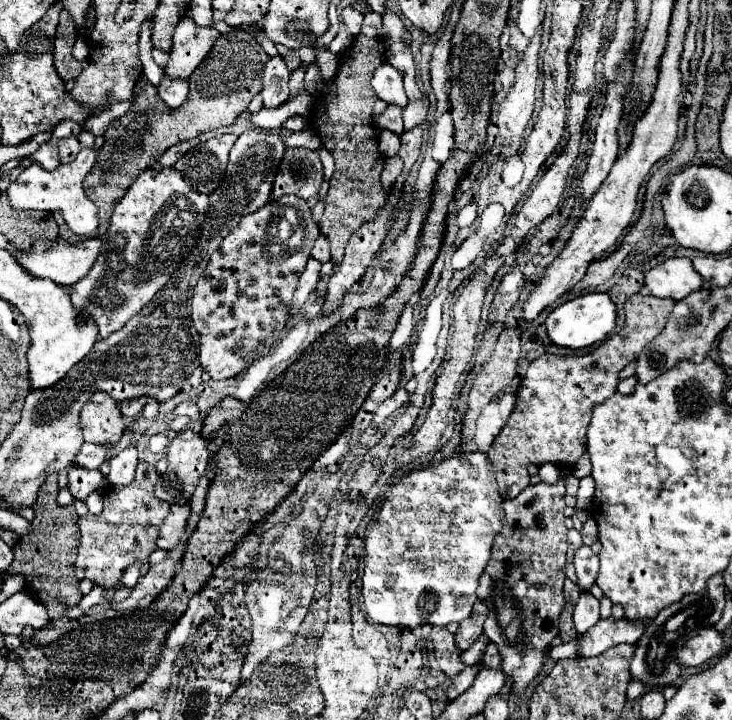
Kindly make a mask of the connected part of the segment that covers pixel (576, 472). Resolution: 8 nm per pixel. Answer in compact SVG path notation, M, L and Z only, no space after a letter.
M586 451L577 461L572 474L578 479L582 479L591 474L592 465L588 452Z

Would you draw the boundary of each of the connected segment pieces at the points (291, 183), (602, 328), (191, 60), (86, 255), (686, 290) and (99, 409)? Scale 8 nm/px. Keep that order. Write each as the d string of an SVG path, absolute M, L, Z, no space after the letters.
M286 149L274 181L272 197L278 199L282 195L292 193L300 199L308 199L318 193L322 181L324 181L322 163L316 151Z
M588 293L558 305L546 319L546 331L552 345L568 349L584 349L602 341L616 325L616 305L606 293Z
M184 17L174 31L174 43L164 75L170 79L188 79L208 55L218 35L220 33L214 27L198 27L190 17Z
M40 239L30 249L12 251L12 255L16 257L16 263L30 275L40 279L50 279L56 285L68 285L68 287L74 285L74 281L82 279L90 271L90 265L94 265L94 257L98 257L98 253L100 253L100 239L84 239L84 241L78 241L76 245L64 239L54 239L54 241Z
M670 257L644 275L644 285L654 297L680 301L702 287L702 277L694 273L688 257Z
M94 393L94 397L80 411L82 437L88 443L116 445L126 431L126 421L116 401L106 393Z

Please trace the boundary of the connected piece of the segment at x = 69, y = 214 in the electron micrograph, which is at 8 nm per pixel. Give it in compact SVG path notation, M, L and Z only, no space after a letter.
M82 149L78 153L78 157L66 165L60 165L54 171L46 171L46 175L36 175L36 163L28 165L14 183L10 183L8 187L8 197L10 197L10 205L14 205L14 209L34 209L34 211L56 211L60 209L64 213L64 219L68 223L68 227L78 233L78 235L92 235L98 227L98 209L96 205L86 197L84 189L82 189L82 181L84 177L90 173L92 165L96 161L96 153L94 149Z

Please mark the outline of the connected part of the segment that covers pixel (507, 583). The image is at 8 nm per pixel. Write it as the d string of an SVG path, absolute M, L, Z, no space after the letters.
M560 469L560 479L554 485L544 481L536 485L528 485L518 497L502 501L502 529L492 543L492 557L480 577L478 585L478 599L488 607L488 619L484 623L484 637L498 647L500 653L500 669L506 673L512 691L522 697L528 685L538 677L546 649L550 647L552 639L558 635L558 617L564 609L564 567L566 567L566 525L564 525L564 493L566 485L564 479L570 475L570 469Z

